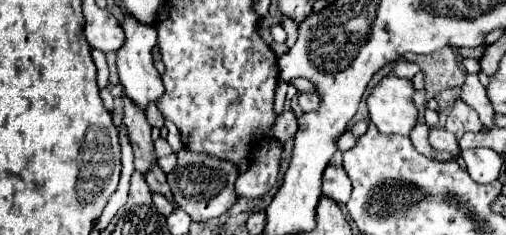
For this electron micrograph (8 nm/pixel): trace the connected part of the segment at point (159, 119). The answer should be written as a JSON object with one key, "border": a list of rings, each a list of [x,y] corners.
{"border":[[[151,105],[149,109],[145,110],[147,120],[149,124],[154,128],[161,129],[165,125],[165,119],[162,113],[155,107],[155,105]]]}

